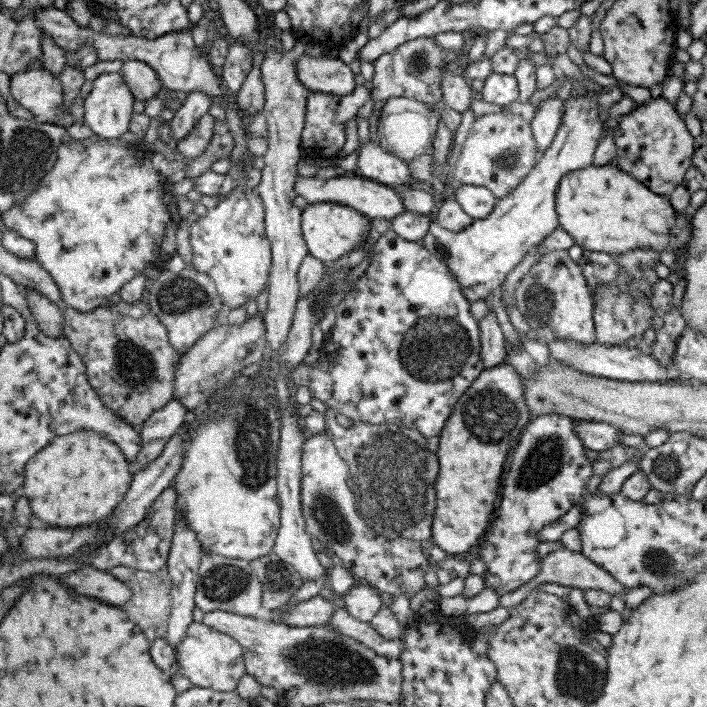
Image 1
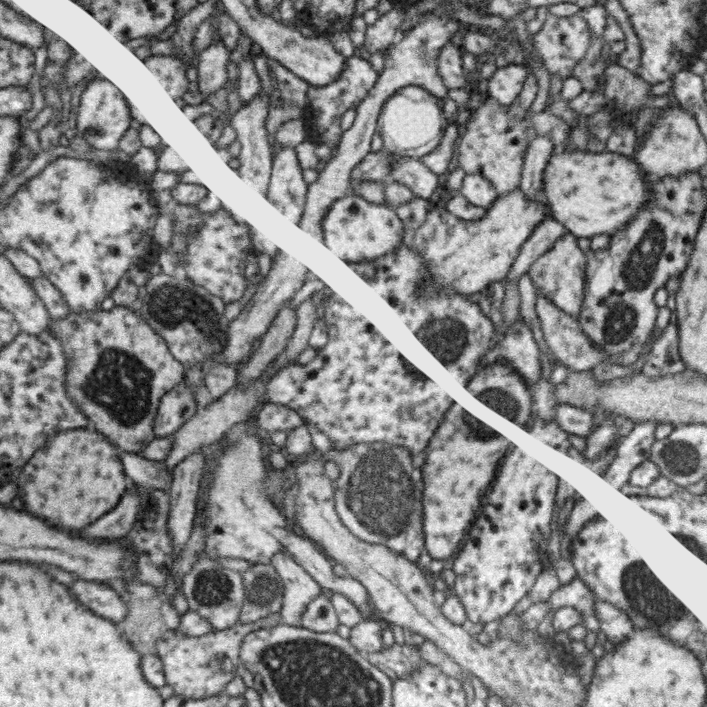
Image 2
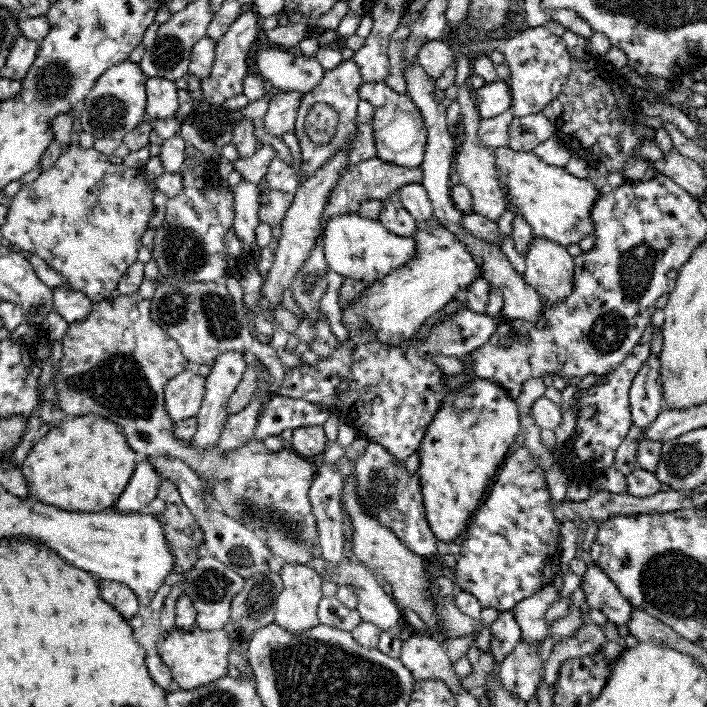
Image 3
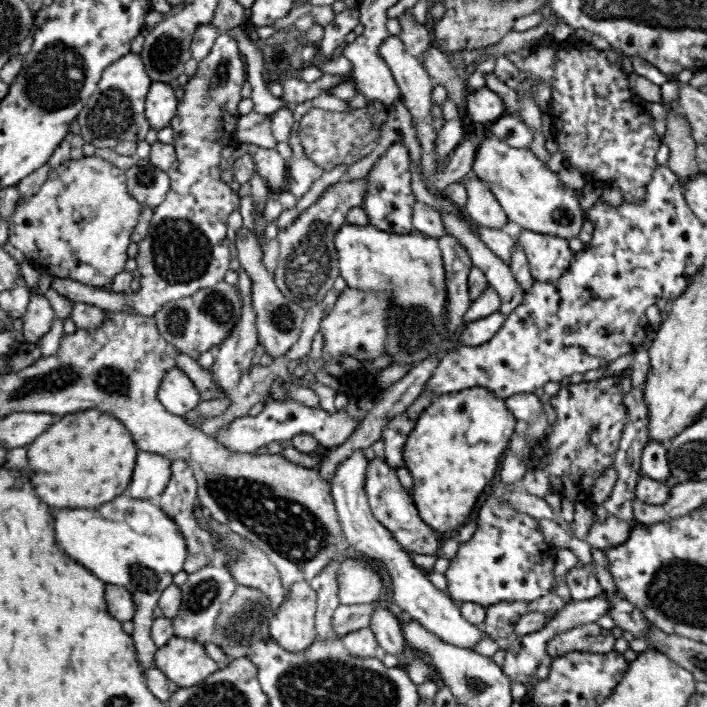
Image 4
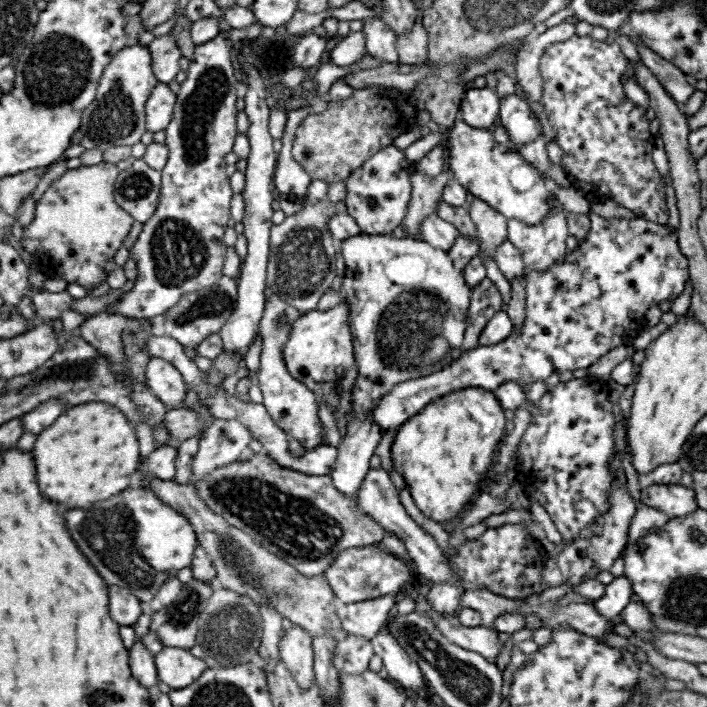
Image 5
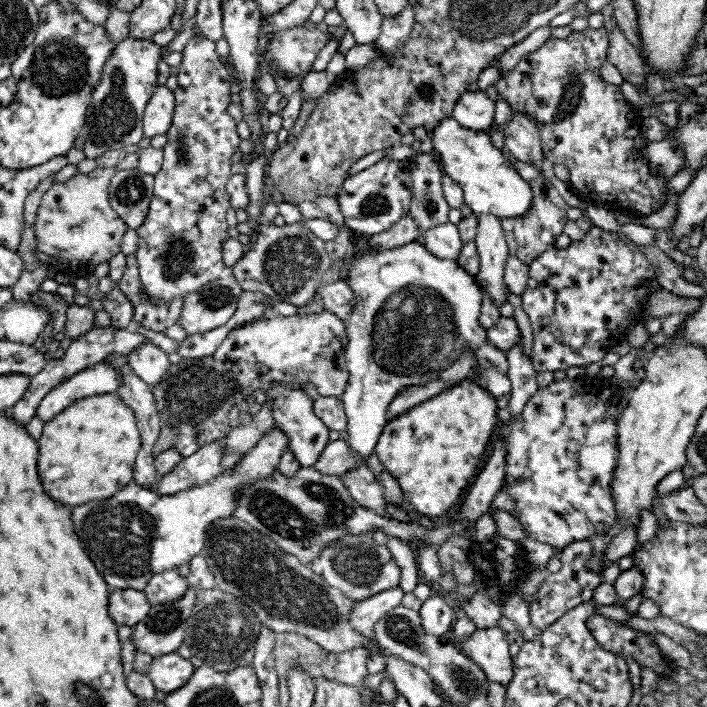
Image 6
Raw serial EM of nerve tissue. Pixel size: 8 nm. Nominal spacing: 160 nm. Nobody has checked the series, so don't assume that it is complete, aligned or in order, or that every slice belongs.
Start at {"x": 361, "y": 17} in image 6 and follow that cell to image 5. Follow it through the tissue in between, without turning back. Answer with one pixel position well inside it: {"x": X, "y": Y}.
{"x": 380, "y": 42}

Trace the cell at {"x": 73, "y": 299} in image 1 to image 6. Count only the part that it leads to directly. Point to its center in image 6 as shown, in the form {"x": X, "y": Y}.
{"x": 77, "y": 226}

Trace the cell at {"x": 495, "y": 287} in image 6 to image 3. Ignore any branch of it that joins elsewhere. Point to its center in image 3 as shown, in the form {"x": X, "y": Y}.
{"x": 476, "y": 166}

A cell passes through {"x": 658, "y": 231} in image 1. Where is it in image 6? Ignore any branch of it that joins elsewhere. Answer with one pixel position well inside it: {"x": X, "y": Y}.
{"x": 489, "y": 184}

